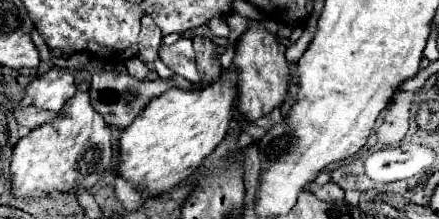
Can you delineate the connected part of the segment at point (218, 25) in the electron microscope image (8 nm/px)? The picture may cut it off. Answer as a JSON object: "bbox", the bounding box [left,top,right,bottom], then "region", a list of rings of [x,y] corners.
{"bbox":[207,16,229,38],"region":[[[223,16],[211,18],[211,20],[207,22],[207,26],[209,26],[209,30],[211,30],[213,36],[219,36],[219,38],[227,38],[227,36],[229,36],[229,26],[227,26],[227,22],[225,22]]]}

